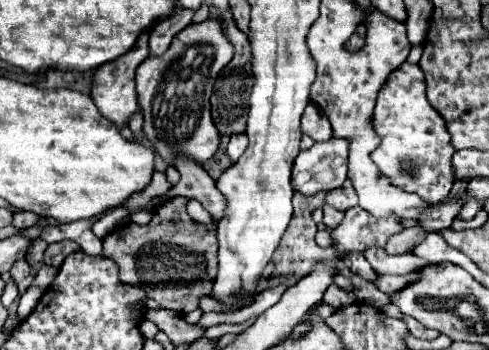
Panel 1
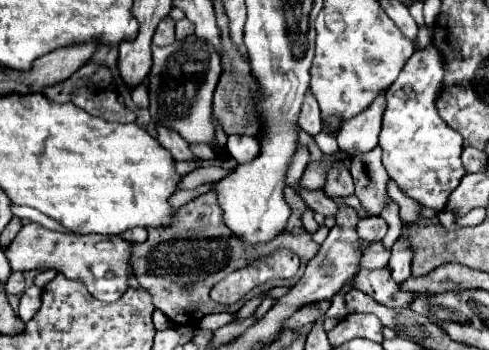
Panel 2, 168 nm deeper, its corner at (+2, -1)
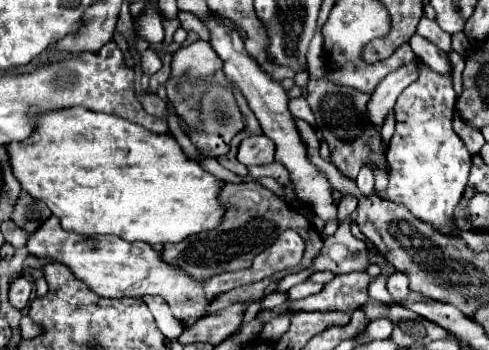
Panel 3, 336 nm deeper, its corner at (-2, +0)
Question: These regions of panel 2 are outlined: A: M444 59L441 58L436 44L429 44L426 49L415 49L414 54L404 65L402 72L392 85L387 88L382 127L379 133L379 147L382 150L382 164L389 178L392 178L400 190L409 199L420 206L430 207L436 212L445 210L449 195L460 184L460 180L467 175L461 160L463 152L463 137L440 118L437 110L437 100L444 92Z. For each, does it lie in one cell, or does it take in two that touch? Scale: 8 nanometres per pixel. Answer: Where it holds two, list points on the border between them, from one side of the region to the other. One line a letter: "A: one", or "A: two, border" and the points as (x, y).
A: one

